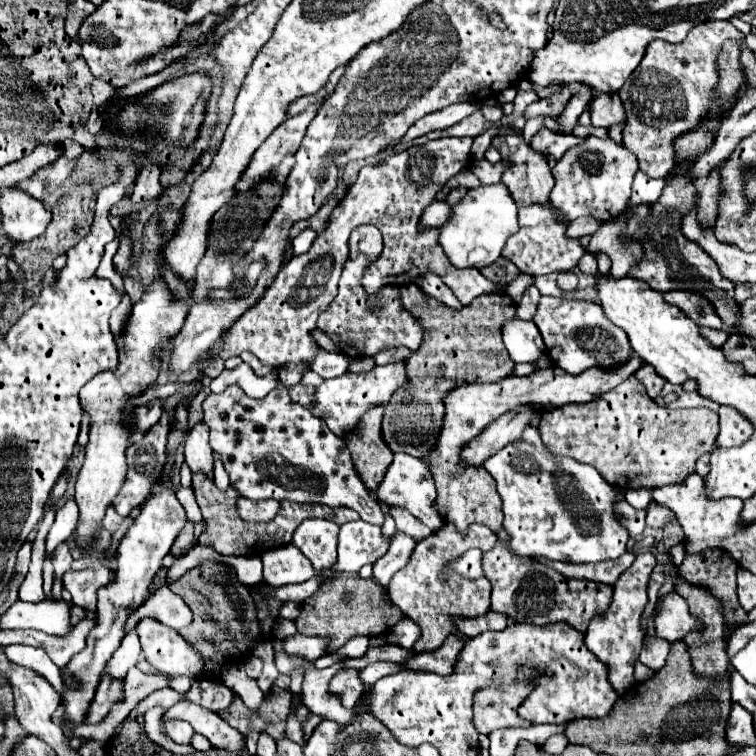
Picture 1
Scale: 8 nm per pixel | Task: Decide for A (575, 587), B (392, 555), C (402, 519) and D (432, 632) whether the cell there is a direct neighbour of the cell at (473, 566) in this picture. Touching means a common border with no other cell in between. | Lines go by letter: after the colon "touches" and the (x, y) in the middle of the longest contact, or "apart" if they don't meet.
A: touches (481, 563)
B: apart
C: apart
D: touches (458, 558)

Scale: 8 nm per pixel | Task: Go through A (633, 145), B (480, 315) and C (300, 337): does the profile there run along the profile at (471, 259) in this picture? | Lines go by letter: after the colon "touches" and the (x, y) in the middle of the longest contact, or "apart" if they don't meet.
A: apart
B: apart
C: touches (449, 260)

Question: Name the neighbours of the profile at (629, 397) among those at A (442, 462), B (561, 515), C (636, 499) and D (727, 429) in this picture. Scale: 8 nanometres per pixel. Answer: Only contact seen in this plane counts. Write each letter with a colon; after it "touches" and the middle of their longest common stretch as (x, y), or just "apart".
A: touches (588, 401)
B: touches (573, 458)
C: touches (638, 488)
D: touches (719, 430)

